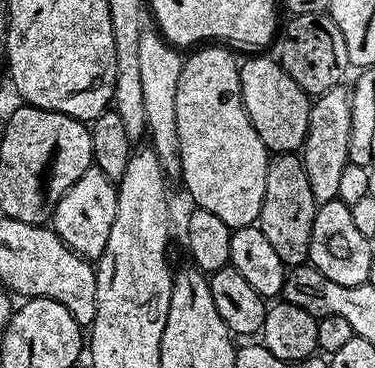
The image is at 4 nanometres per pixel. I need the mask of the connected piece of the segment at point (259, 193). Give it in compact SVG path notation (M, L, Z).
M199 47L192 57L188 56L183 62L183 80L177 83L177 139L181 143L181 182L187 188L189 196L195 200L194 204L198 208L205 211L213 211L213 215L217 215L217 219L221 219L221 223L225 223L231 229L240 229L246 225L254 225L261 215L261 207L265 199L265 179L267 178L267 162L269 160L269 150L265 147L265 143L261 143L261 135L257 135L257 131L253 127L253 123L249 119L249 115L243 106L243 96L241 95L241 79L239 78L240 62L235 61L235 57L230 53L230 48L219 47L223 49L203 49L207 47Z

